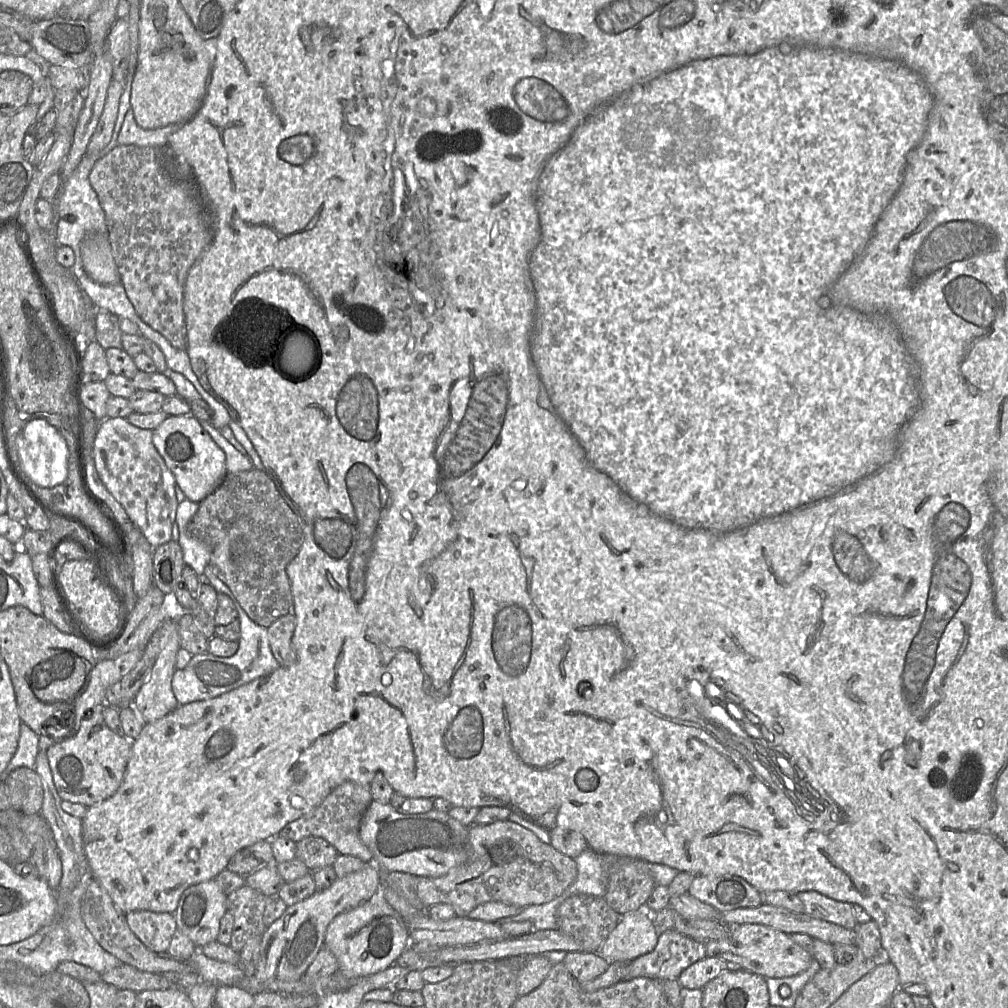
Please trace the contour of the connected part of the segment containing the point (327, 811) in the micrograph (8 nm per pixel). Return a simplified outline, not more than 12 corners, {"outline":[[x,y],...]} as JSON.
{"outline":[[345,781],[278,835],[374,863],[359,836],[368,784]]}

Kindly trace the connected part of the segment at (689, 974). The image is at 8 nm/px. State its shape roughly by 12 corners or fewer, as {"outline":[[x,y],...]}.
{"outline":[[705,957],[677,978],[688,989],[703,989],[728,969],[723,959]]}

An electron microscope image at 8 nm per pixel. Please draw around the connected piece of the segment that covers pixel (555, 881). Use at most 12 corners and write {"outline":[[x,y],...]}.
{"outline":[[519,824],[468,827],[469,856],[414,875],[421,910],[561,895],[573,858]]}

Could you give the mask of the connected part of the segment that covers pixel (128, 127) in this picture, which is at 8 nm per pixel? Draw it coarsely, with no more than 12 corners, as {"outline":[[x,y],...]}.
{"outline":[[132,108],[125,116],[117,146],[165,145],[182,123],[141,128]]}

